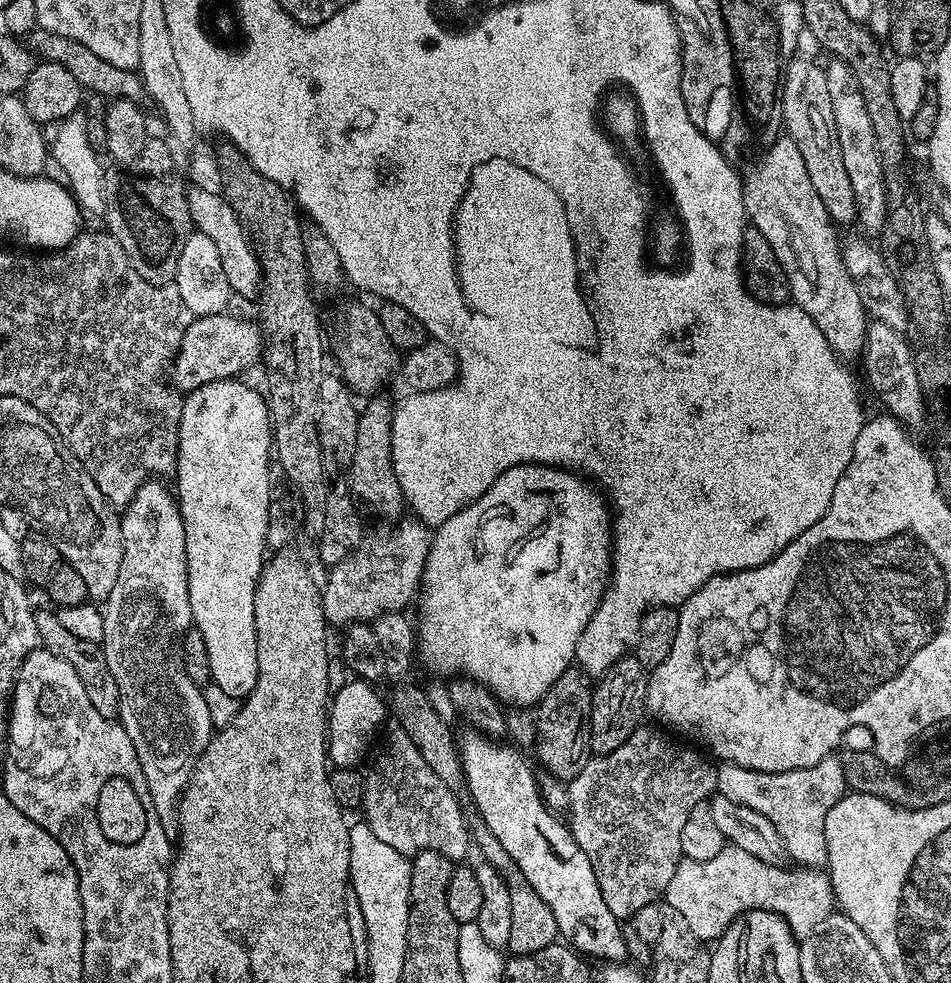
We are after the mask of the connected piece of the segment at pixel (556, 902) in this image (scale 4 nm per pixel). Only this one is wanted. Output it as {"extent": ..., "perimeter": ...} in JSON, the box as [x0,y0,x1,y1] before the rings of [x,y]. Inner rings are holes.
{"extent":[458,730,627,962],"perimeter":[[[476,730],[467,731],[458,736],[466,792],[472,795],[480,811],[479,819],[492,831],[494,838],[502,842],[502,850],[514,858],[538,898],[550,906],[560,936],[585,957],[597,956],[600,962],[627,961],[621,921],[610,914],[610,906],[606,906],[602,890],[598,890],[598,878],[594,878],[594,866],[590,866],[586,850],[574,842],[567,823],[541,800],[537,773],[528,769],[515,747],[493,742]]]}

